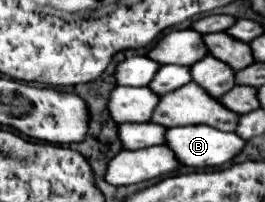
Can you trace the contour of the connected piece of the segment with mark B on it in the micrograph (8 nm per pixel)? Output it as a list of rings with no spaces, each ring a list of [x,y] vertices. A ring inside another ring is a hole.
[[[210,126],[168,128],[164,136],[164,144],[188,168],[222,166],[244,148],[244,140],[234,132],[220,132]]]

